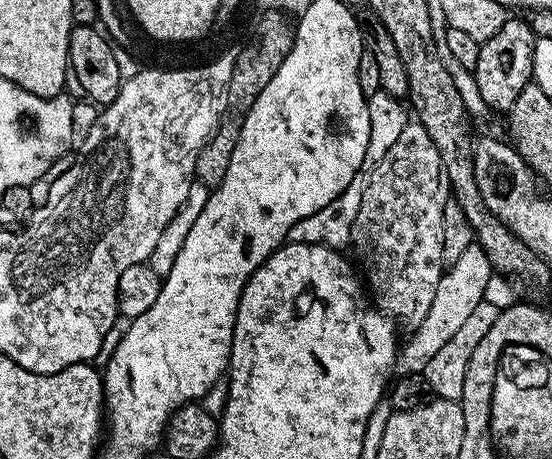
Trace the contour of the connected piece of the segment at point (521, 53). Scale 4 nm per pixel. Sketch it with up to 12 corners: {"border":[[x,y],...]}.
{"border":[[525,18],[480,41],[471,71],[486,109],[505,114],[533,79]]}

